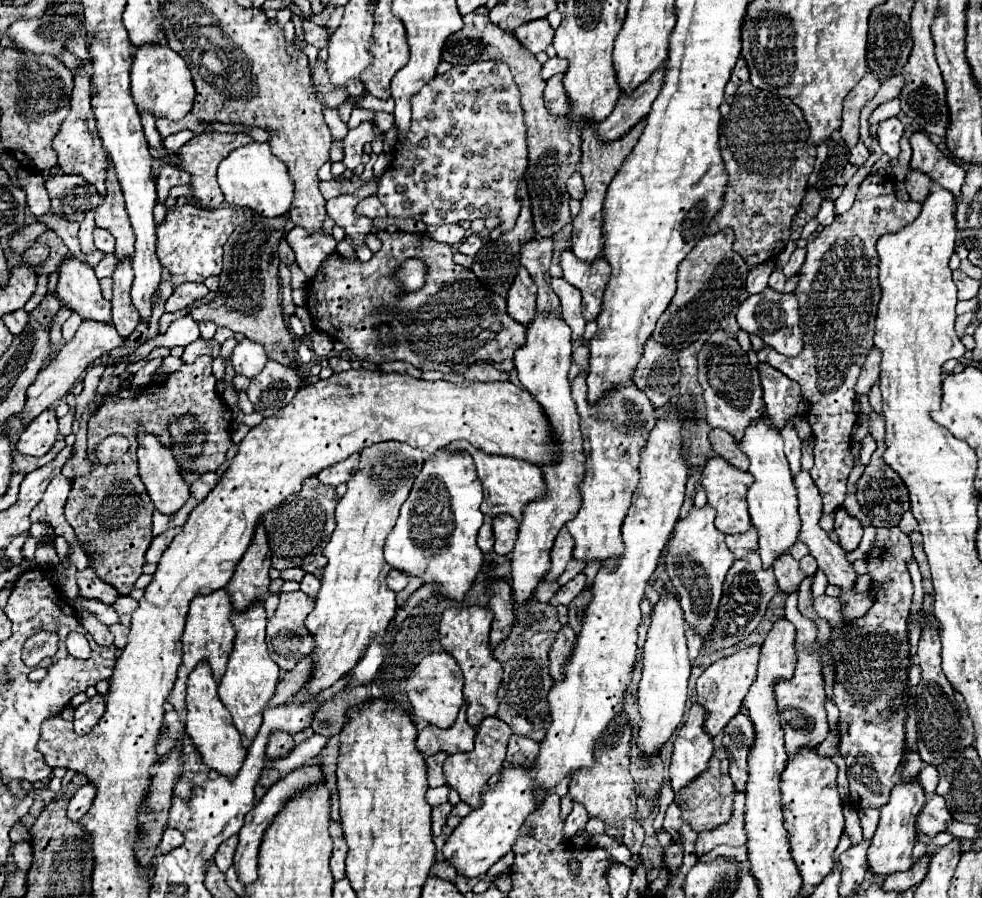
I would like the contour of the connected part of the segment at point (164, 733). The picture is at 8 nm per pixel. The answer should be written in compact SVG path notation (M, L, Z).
M175 710L171 712L165 712L163 716L163 726L161 726L161 736L159 736L159 742L155 744L155 752L159 756L165 756L167 750L173 748L173 744L183 738L183 744L189 744L189 736L185 734L181 722L179 722L179 714Z

